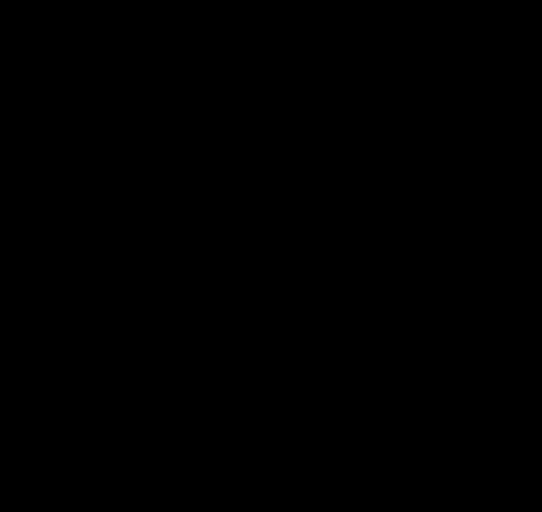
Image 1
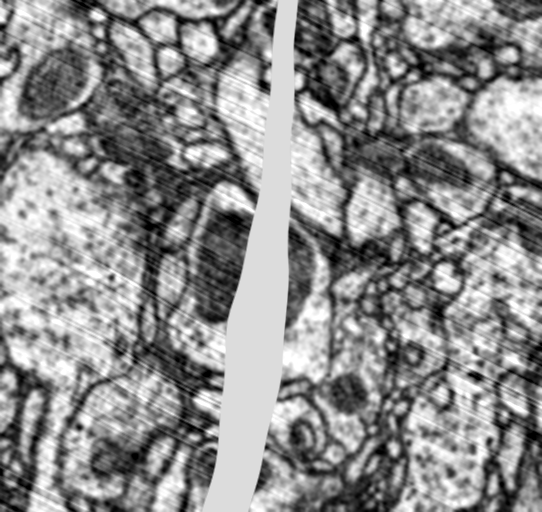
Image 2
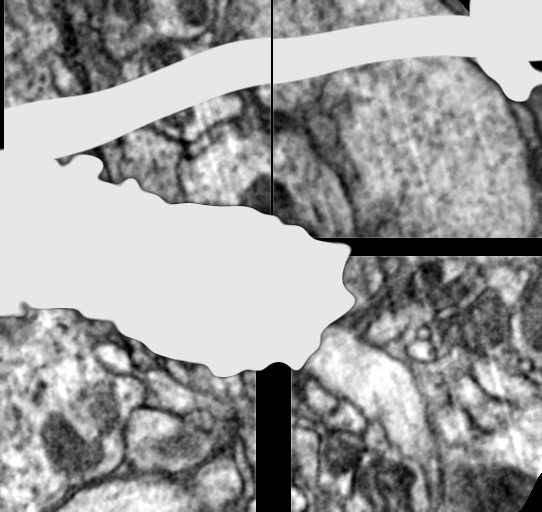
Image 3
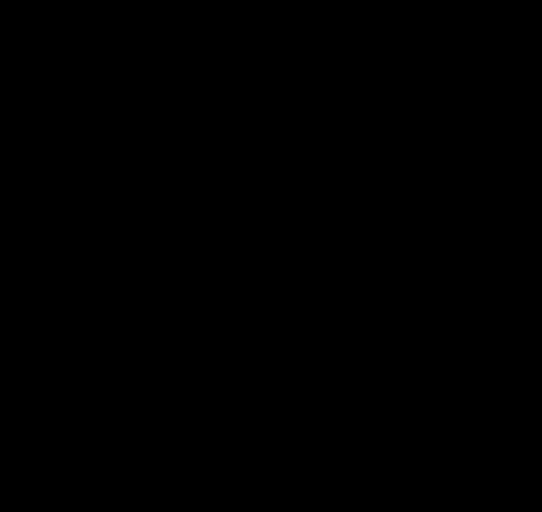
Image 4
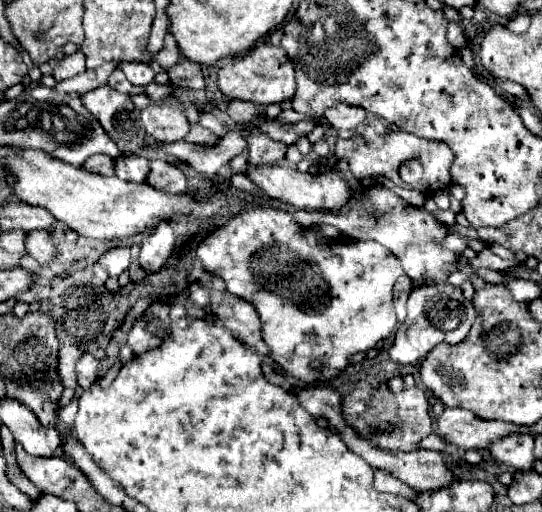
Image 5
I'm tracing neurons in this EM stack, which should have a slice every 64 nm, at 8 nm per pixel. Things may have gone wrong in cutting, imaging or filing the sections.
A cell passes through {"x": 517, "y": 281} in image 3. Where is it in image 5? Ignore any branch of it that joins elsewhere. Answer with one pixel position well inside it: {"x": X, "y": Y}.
{"x": 68, "y": 356}

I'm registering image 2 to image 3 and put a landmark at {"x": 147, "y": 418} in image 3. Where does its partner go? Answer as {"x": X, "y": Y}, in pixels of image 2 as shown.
{"x": 455, "y": 209}

